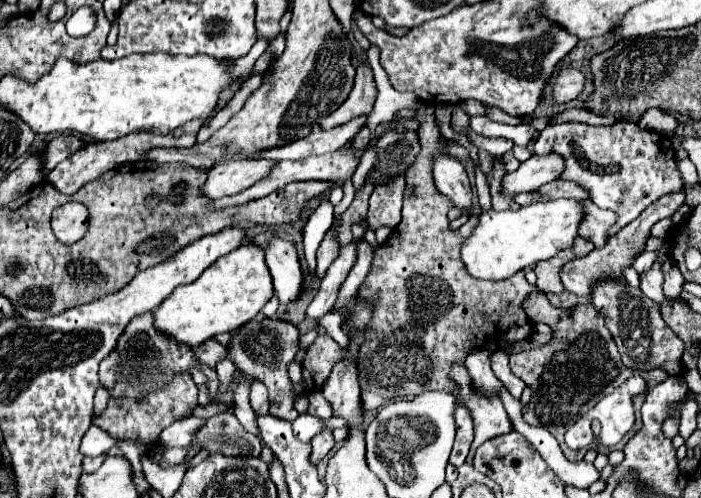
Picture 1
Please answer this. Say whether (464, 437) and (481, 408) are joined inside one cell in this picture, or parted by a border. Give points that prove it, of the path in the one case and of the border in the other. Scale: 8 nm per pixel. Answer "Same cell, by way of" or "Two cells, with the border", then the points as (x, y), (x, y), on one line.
Two cells, with the border (462, 405), (468, 408), (469, 412), (472, 412), (474, 436), (465, 464)

